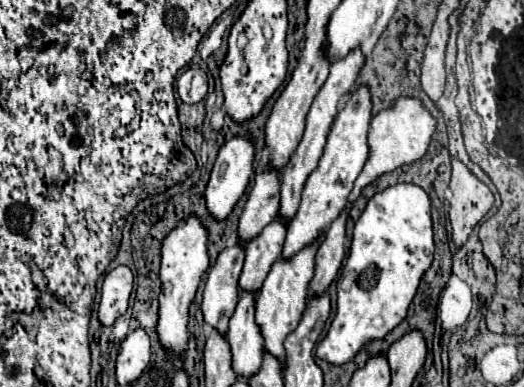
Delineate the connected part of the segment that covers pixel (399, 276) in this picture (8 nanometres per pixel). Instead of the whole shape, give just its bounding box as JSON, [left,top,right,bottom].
[315,183,433,365]

